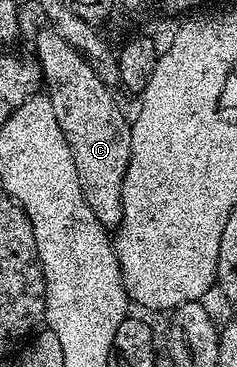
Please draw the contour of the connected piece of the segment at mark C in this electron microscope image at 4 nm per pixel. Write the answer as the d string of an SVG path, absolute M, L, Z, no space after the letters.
M44 29L37 35L35 57L41 65L42 76L57 83L49 100L55 109L55 121L71 145L75 169L79 173L79 189L91 205L91 213L107 229L120 228L123 217L123 181L131 157L130 120L125 120L114 92L95 73L95 69L58 31Z

